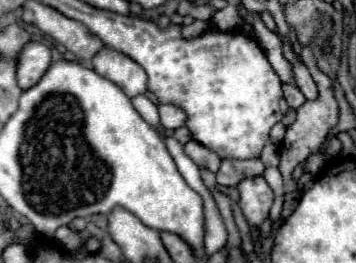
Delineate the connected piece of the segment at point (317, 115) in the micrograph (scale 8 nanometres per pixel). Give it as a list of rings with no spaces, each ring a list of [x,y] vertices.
[[[302,47],[302,59],[304,59],[304,65],[308,67],[308,71],[312,73],[316,85],[318,85],[318,91],[320,91],[320,97],[316,101],[306,101],[298,111],[296,111],[296,121],[290,125],[290,129],[286,131],[286,137],[284,137],[284,145],[280,143],[280,173],[286,181],[286,185],[292,185],[292,171],[298,163],[306,161],[306,157],[314,151],[320,149],[322,141],[326,139],[328,131],[338,123],[338,103],[336,103],[336,97],[334,97],[334,91],[332,91],[332,81],[320,73],[320,69],[314,65],[314,55],[310,51],[310,47]]]

